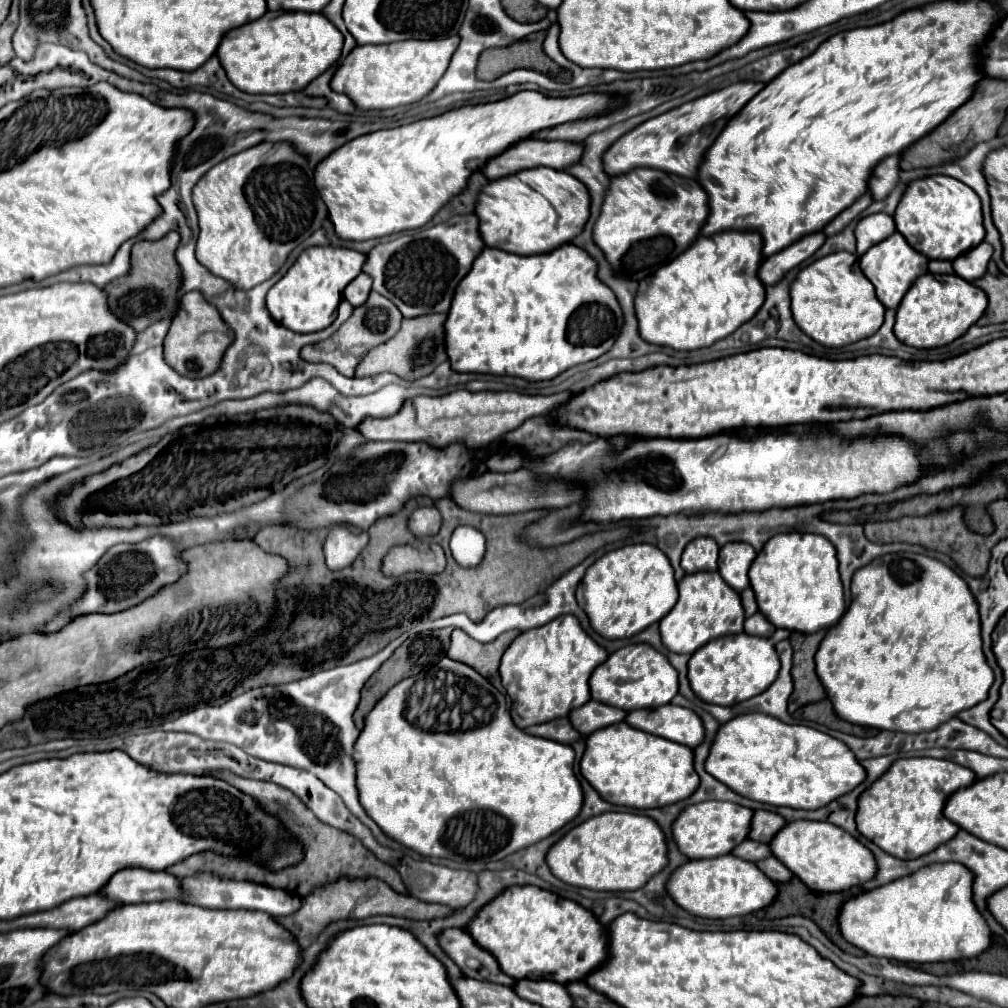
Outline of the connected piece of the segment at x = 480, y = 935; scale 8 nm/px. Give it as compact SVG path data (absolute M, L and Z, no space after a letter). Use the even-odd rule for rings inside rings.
M508 886L502 894L498 894L484 908L480 908L474 920L470 920L464 930L482 950L490 952L502 972L514 980L540 978L568 984L570 980L584 980L594 968L598 968L606 960L606 932L604 926L596 922L594 914L580 904L560 898L538 886Z

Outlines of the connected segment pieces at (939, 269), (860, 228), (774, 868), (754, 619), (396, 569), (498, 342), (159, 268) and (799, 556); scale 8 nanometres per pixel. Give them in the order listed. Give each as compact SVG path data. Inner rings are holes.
M930 260L928 270L930 270L932 274L950 274L950 272L954 272L950 260Z
M884 212L862 218L856 226L856 256L862 256L868 248L886 240L894 232L896 232L894 218Z
M770 856L770 858L766 858L766 860L760 860L756 866L758 866L772 882L776 882L776 884L790 882L792 876L794 876L794 874L792 874L778 858L774 858L774 856Z
M756 612L754 616L750 616L750 620L744 622L744 632L750 634L750 636L770 638L774 634L774 626L760 612Z
M402 544L390 548L382 562L382 570L386 576L402 576L408 572L422 572L422 574L438 574L446 566L444 550L438 544L430 544L424 552Z
M574 244L546 254L518 256L484 248L472 270L454 290L448 320L444 322L446 354L452 370L518 376L532 382L552 380L564 370L608 352L620 332L622 310L616 296L596 278L596 262Z
M168 232L160 240L138 240L130 252L130 272L102 288L108 296L110 312L136 332L142 332L168 312L178 310L178 264L174 264L174 248L178 246L178 240L178 232Z
M790 532L772 536L750 566L750 588L756 594L758 610L776 628L802 634L812 634L838 624L846 610L836 550L818 534Z

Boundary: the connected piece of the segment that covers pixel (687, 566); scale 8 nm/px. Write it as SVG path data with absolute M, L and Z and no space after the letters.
M694 538L684 554L682 554L682 568L686 574L692 572L712 572L716 570L718 562L718 544L712 538Z

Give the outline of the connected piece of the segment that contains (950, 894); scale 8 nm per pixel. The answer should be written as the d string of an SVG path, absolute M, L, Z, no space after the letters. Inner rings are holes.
M932 864L910 876L864 892L842 906L842 936L870 956L898 962L948 962L976 958L992 944L992 932L974 906L974 874L962 864Z

